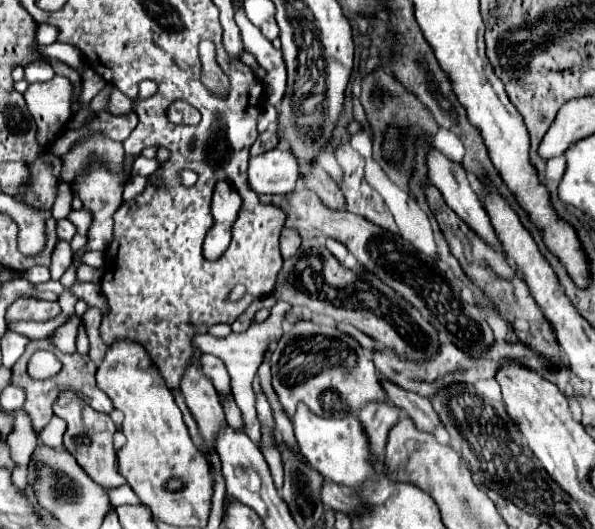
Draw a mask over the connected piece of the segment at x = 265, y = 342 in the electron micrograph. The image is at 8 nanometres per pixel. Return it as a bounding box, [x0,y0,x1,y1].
[192,301,290,443]

